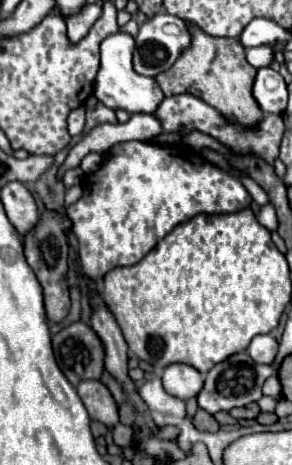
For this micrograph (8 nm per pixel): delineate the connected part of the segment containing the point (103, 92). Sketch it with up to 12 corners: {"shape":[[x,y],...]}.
{"shape":[[134,38],[100,44],[94,96],[112,110],[154,114],[156,78],[132,64]]}

